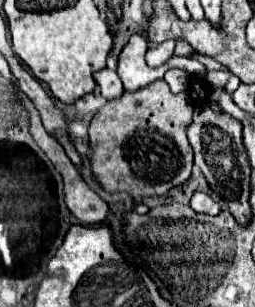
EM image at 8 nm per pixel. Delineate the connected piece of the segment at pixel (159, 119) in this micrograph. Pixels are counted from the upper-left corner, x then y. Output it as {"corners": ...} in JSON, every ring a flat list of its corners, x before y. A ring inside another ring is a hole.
{"corners":[[159,79,147,85,147,89,139,89,135,93,123,91,121,97,109,99,91,119,89,125,89,149,91,149,91,171,95,181,107,193,129,193,137,199,151,195,165,195,169,189,185,183,191,175,193,167,193,149,187,141,185,129,193,115,193,103,189,93,171,93,169,85]]}

